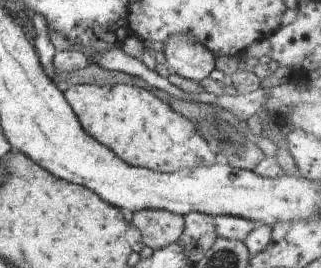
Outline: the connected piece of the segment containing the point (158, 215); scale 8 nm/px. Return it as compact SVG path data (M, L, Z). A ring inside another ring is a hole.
M164 209L143 210L134 214L131 226L141 231L145 247L155 251L178 243L184 232L184 216Z

